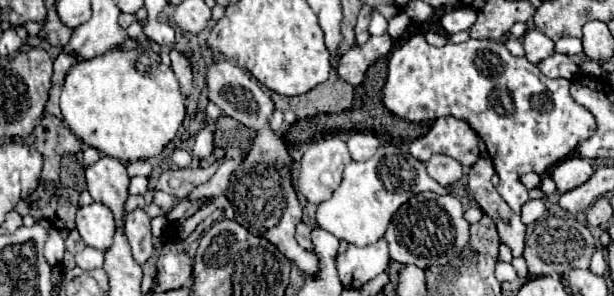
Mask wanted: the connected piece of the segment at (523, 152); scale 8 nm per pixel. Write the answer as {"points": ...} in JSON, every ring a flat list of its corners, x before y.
{"points":[[421,34,407,40,389,58,389,76,383,86,383,104,395,116,409,122,437,120,441,116,455,116,465,120,485,142,493,166,501,178,497,190,509,208,521,214,529,192,519,182,519,174,547,172,557,162,569,158,579,148,581,140,587,140,597,130,597,122,587,108,581,108,569,94,569,80,547,78,527,58,513,56,503,42,495,40,467,40,461,44,447,44,443,48,429,46]]}

